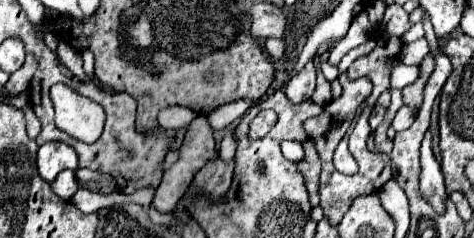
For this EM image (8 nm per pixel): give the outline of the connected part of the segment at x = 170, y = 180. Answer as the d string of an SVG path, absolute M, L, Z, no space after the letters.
M197 115L191 125L187 127L187 133L185 133L185 139L179 147L179 159L165 169L163 173L163 179L161 179L161 185L155 193L155 199L153 199L153 207L159 211L159 213L171 213L175 209L175 201L179 201L183 197L183 193L189 189L189 183L193 181L195 173L209 161L213 159L213 155L217 155L217 149L215 149L215 141L213 141L213 129L207 121L205 115Z

